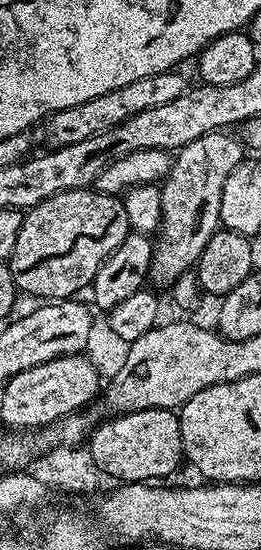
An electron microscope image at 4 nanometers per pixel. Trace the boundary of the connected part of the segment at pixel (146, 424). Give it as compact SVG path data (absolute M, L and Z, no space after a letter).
M166 407L134 411L100 422L89 436L89 450L93 461L123 483L163 481L184 462L181 445L181 425L174 410Z

